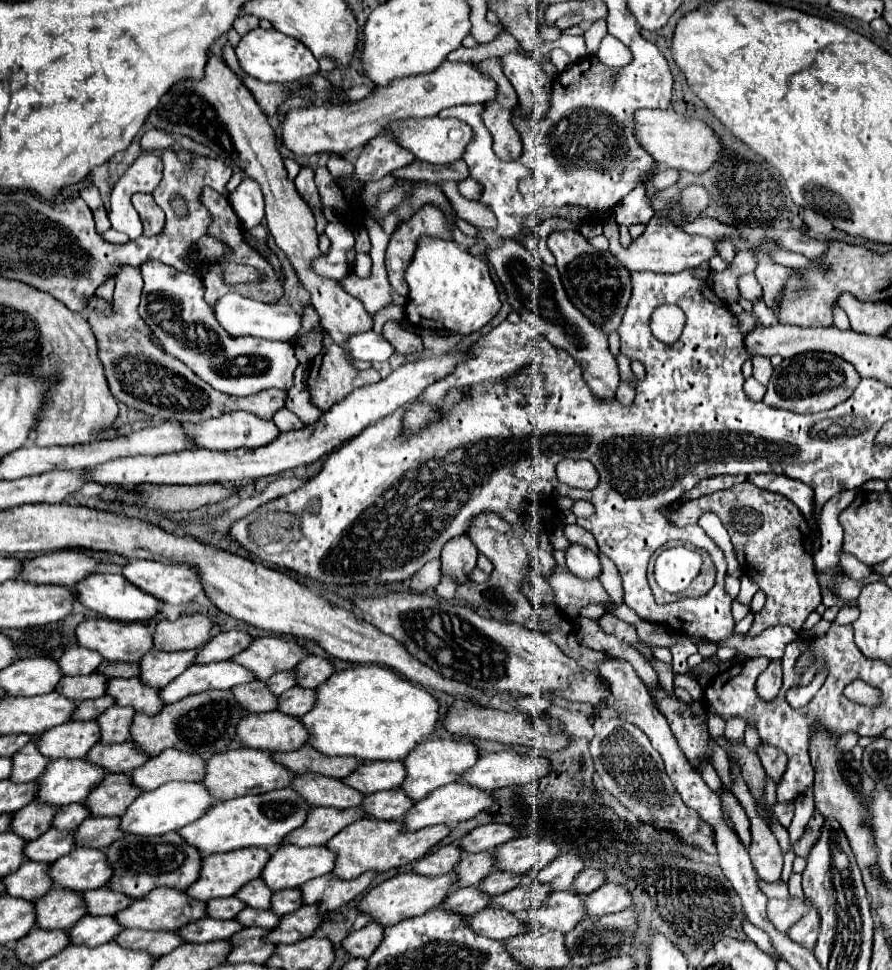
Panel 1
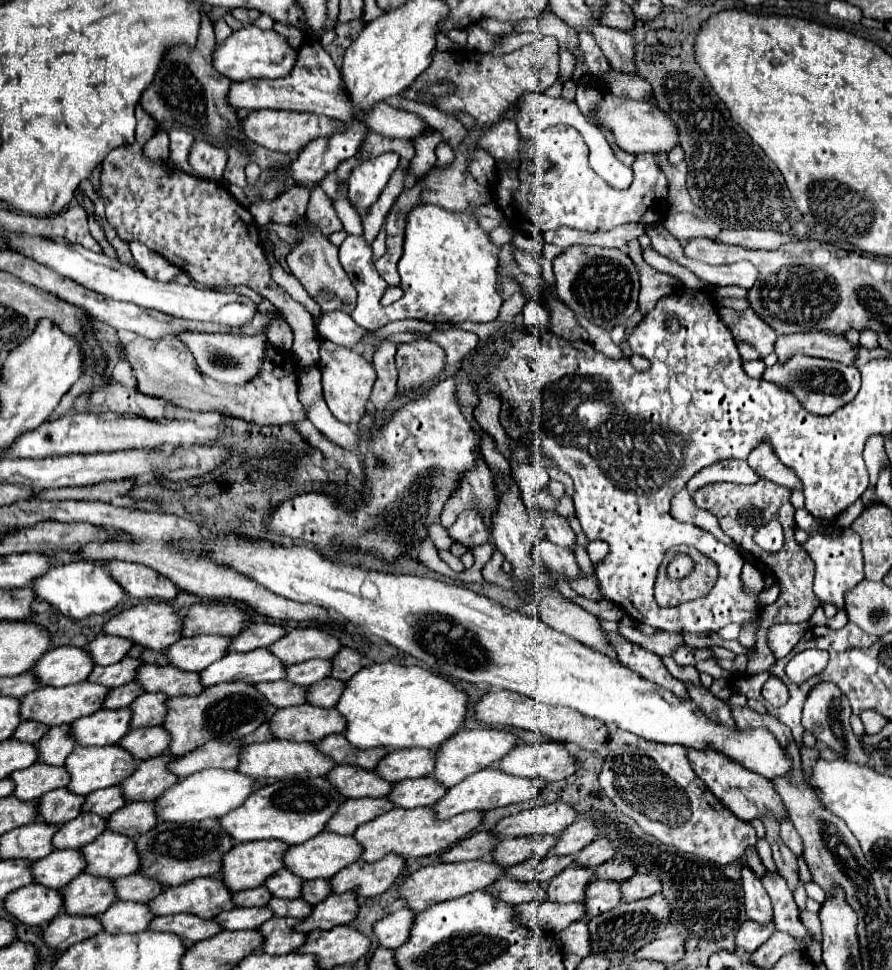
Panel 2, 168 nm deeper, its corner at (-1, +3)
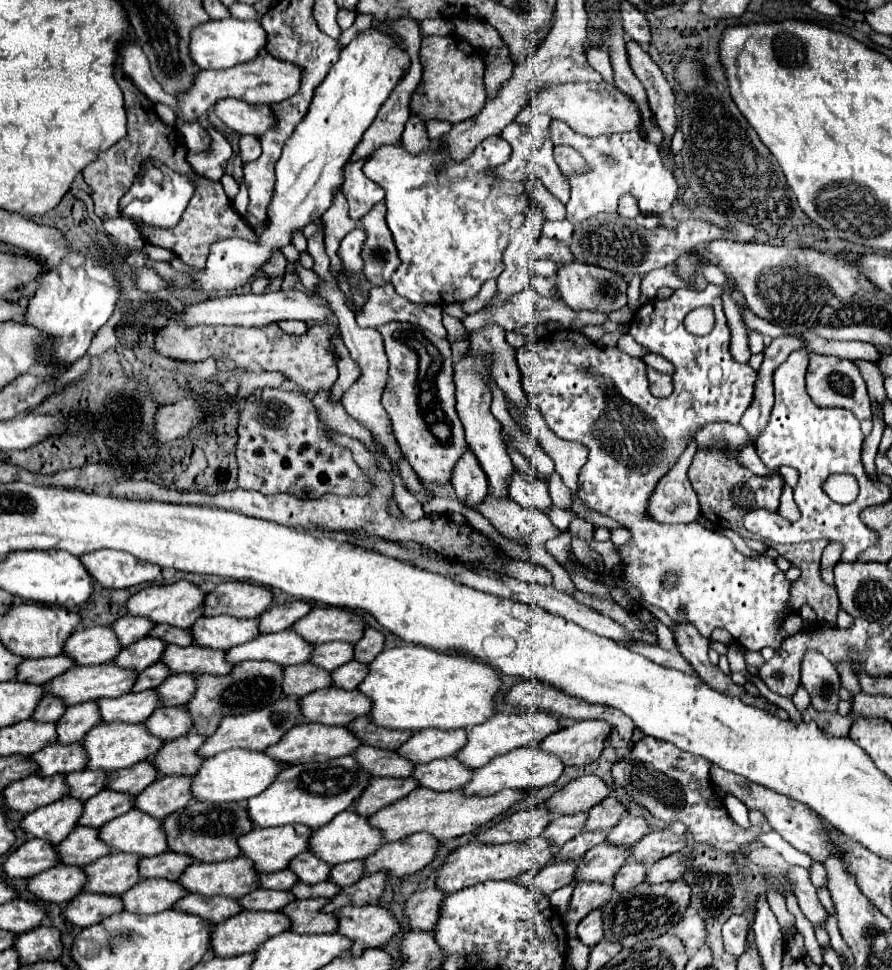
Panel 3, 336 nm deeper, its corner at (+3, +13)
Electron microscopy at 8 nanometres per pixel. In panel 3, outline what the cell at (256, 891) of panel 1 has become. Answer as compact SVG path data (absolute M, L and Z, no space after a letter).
M302 852L302 856L296 856L294 860L290 860L288 870L298 876L298 882L316 884L326 880L326 872L330 872L330 866L318 860L316 856L312 856L310 852Z

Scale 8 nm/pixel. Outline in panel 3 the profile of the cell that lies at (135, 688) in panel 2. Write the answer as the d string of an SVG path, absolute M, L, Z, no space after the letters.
M156 662L156 664L148 666L146 670L138 672L138 678L132 686L132 692L144 692L144 690L150 690L150 688L156 688L166 676L170 676L170 670L164 664Z

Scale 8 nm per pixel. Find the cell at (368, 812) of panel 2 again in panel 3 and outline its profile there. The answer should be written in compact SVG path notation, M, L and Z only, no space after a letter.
M372 778L368 788L360 794L360 798L354 802L352 810L356 810L358 816L372 816L380 808L404 798L410 794L418 784L414 784L412 778Z

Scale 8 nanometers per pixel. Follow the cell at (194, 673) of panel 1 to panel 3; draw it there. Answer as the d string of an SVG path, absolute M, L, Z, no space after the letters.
M284 630L276 634L260 634L250 642L226 650L226 662L238 664L244 660L270 660L274 664L292 666L302 664L304 660L288 660L288 658L310 658L312 648L314 646L302 640L294 630Z

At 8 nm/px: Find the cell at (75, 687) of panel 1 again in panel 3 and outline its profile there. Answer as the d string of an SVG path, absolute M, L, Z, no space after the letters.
M142 638L126 648L120 650L120 654L114 658L114 664L126 670L136 670L140 672L142 668L148 668L156 664L162 656L162 648L166 648L166 642L158 638Z

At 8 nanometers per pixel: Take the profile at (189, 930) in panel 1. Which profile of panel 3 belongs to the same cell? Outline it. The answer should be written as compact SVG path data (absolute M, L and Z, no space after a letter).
M258 888L250 894L246 894L244 898L240 898L240 906L242 910L250 910L250 912L276 912L282 910L286 904L290 904L294 900L292 892L270 892L264 888Z

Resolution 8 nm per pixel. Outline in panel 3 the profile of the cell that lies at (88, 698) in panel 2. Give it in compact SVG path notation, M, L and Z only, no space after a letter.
M98 664L76 668L72 666L64 674L56 676L44 686L44 694L58 696L66 706L80 702L100 700L104 694L126 694L136 680L134 670L124 670L114 664Z

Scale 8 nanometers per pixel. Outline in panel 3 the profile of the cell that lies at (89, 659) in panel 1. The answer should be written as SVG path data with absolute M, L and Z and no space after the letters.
M122 616L116 622L112 622L110 628L114 630L114 634L118 636L118 642L122 646L130 646L130 644L138 642L140 638L144 638L148 634L148 630L154 628L154 624L150 624L150 620L142 620L142 618L134 618L134 616Z

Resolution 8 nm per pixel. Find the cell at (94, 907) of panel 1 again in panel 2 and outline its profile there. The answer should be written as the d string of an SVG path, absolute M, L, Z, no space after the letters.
M132 874L114 880L114 886L116 886L116 896L120 900L132 900L132 902L150 902L164 890L164 886L158 886L152 878L146 878L144 874Z

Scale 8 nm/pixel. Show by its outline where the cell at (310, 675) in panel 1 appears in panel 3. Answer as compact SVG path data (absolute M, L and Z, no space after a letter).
M366 628L362 640L354 644L354 660L360 664L370 664L370 660L374 660L374 656L382 648L384 648L384 636L374 628Z

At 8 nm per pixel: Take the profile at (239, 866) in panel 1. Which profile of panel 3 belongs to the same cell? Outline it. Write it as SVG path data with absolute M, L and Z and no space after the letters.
M290 824L282 828L254 828L238 838L242 856L254 862L256 872L284 870L286 864L308 850L310 828Z

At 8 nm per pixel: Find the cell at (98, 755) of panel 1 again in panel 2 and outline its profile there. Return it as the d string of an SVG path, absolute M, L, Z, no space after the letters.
M164 726L134 728L118 744L122 748L126 748L134 758L148 760L148 758L160 756L168 750L170 734L168 734L168 730L164 730Z

